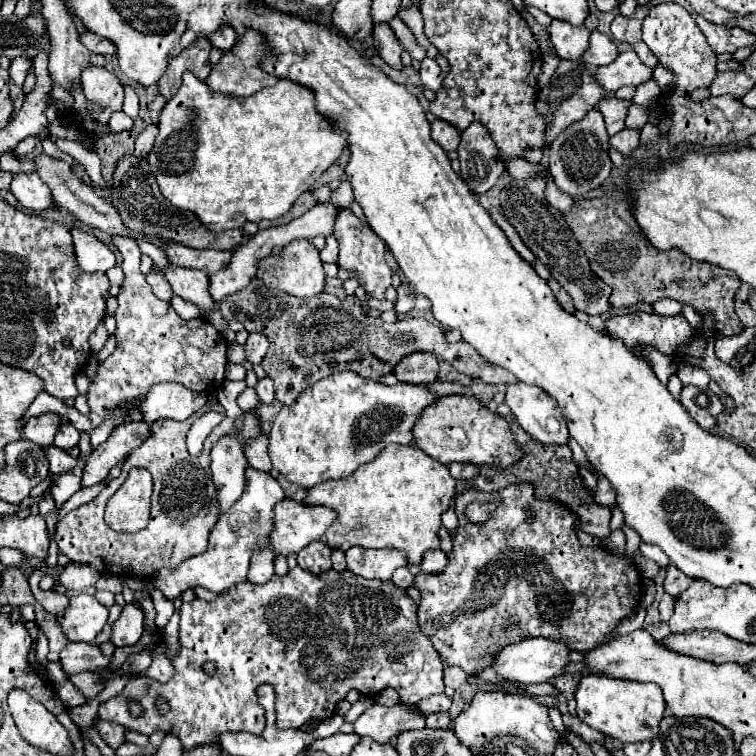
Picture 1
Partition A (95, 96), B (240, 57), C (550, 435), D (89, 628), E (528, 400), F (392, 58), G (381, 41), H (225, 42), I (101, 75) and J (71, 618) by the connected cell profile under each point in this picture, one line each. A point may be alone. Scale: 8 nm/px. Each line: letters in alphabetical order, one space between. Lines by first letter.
A I
B
C E
D J
F G
H

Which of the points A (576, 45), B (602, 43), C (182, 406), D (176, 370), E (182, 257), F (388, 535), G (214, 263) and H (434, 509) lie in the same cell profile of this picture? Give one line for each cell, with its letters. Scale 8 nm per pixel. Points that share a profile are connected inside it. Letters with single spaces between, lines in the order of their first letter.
A
B
C
D
E G
F H

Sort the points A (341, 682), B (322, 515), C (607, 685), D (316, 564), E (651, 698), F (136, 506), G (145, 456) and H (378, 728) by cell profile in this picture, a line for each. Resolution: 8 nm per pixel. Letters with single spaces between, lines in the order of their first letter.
A
B
C E
D
F
G
H

